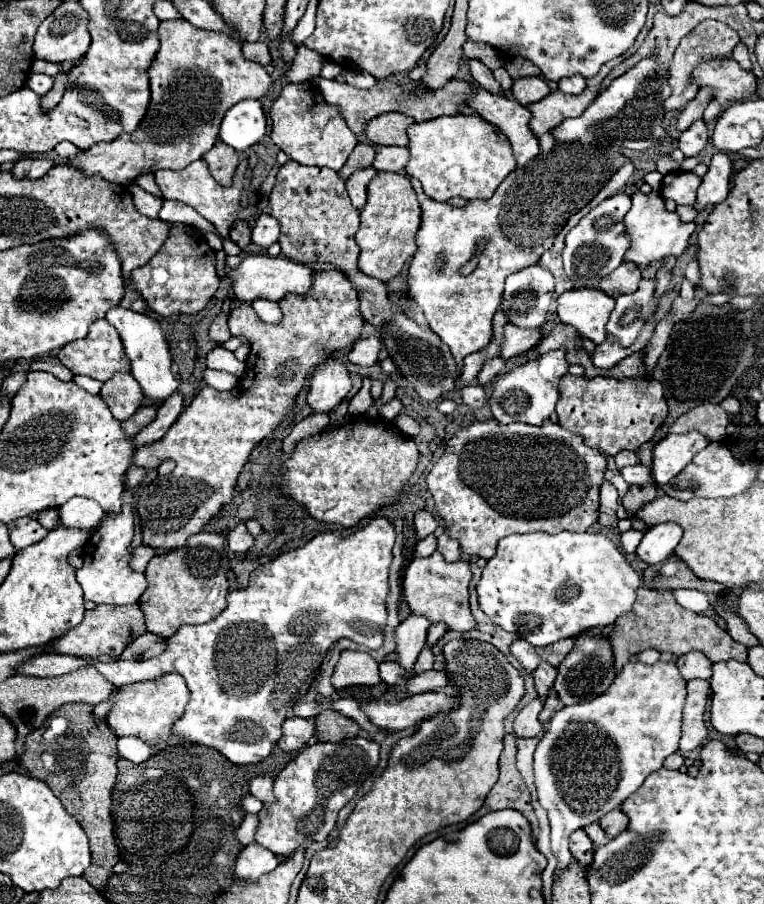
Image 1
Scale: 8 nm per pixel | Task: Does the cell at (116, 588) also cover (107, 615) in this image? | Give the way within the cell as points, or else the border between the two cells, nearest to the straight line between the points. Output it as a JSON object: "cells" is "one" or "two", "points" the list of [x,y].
{"cells":"two","points":[[97,605],[121,606],[138,603]]}

